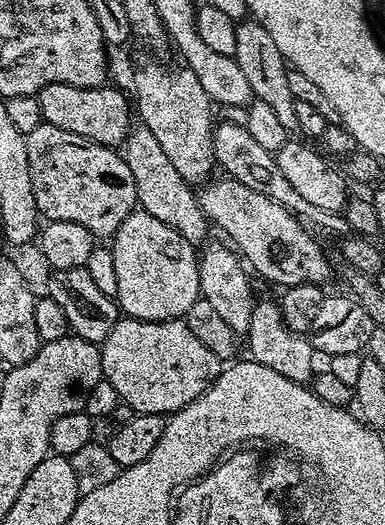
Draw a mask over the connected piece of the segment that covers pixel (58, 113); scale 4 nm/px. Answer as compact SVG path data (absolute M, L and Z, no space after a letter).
M59 83L48 85L37 94L43 120L56 125L56 129L68 129L105 147L121 148L126 132L132 126L132 105L116 88L110 86L77 87Z

